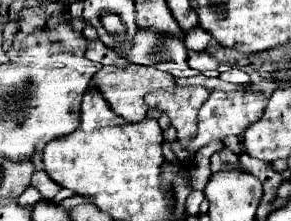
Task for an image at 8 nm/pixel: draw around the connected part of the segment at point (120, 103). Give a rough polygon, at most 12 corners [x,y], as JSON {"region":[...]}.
{"region":[[103,66],[91,80],[127,122],[147,114],[145,94],[175,78],[153,66]]}

